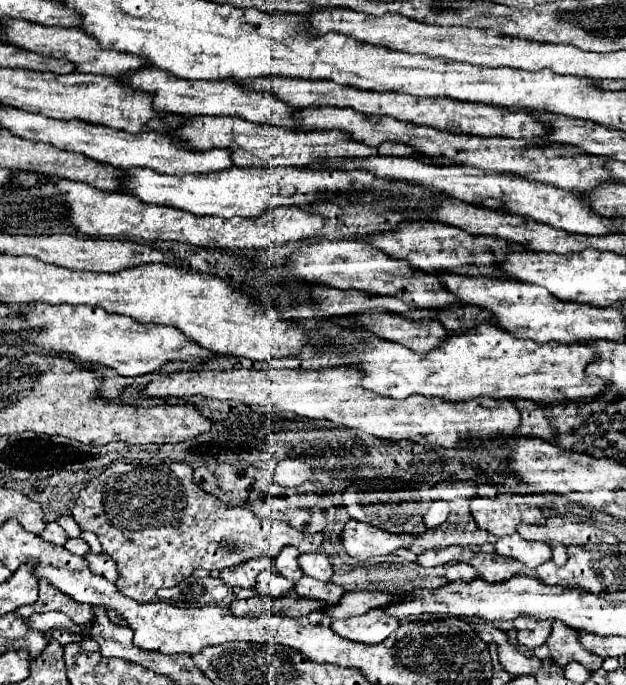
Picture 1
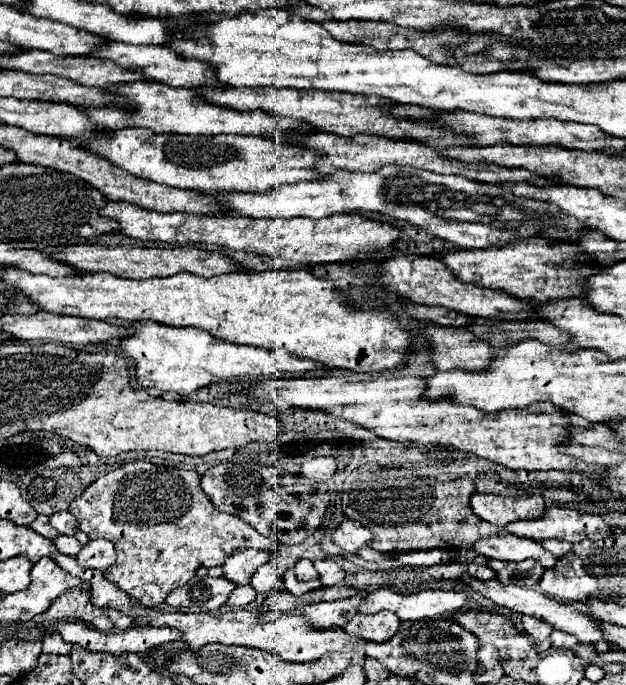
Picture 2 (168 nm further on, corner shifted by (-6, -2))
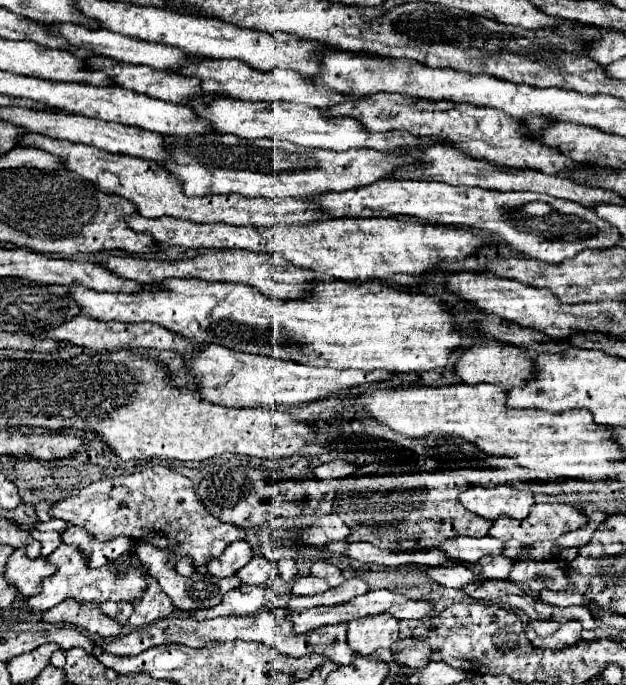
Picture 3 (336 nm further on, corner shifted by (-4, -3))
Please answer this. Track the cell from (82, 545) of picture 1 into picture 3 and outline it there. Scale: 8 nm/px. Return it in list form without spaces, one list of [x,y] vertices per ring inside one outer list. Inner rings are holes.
[[[31,531],[31,537],[35,537],[35,541],[41,543],[41,555],[43,555],[43,557],[51,555],[51,551],[55,551],[55,549],[61,545],[57,531],[49,531],[49,533]]]

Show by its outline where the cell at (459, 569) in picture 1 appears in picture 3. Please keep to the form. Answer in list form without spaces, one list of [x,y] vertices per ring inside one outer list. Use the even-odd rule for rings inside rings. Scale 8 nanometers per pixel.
[[[483,557],[477,563],[479,571],[489,579],[507,579],[511,573],[511,559],[509,557]]]

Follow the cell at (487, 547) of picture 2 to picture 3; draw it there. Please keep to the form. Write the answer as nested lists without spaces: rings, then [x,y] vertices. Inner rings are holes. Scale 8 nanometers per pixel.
[[[489,535],[481,537],[481,539],[453,537],[453,539],[447,539],[445,543],[441,543],[437,549],[447,553],[447,557],[451,557],[455,561],[463,561],[463,563],[477,563],[485,555],[495,555],[495,553],[503,551],[501,541],[493,539]]]

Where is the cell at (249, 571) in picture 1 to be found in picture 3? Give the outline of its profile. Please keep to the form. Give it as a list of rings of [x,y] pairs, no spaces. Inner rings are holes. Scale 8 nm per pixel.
[[[233,541],[227,549],[207,563],[207,569],[215,577],[231,577],[235,575],[249,559],[253,557],[251,545],[247,541]]]

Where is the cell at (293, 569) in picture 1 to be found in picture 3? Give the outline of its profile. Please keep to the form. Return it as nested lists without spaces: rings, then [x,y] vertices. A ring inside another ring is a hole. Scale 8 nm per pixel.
[[[307,575],[307,577],[295,579],[291,593],[293,595],[317,595],[317,593],[325,593],[327,589],[329,585],[323,579],[315,579],[313,575]]]

